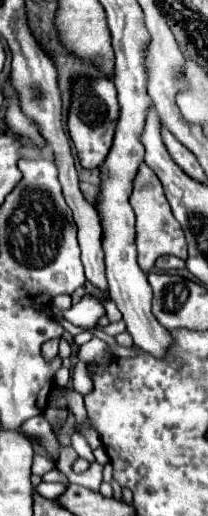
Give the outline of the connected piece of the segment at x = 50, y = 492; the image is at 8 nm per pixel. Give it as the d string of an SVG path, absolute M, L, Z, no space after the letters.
M60 482L40 484L40 486L38 486L38 492L42 492L42 496L46 496L46 498L58 498L58 496L64 494L64 490L66 490L66 486L60 484Z

